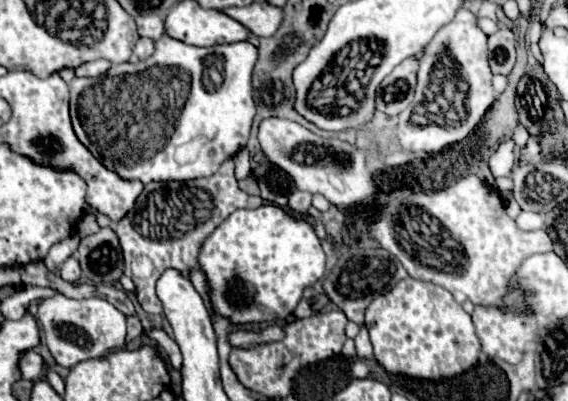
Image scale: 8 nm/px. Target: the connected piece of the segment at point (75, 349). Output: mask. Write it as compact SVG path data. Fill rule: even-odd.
M55 294L39 302L39 320L45 330L47 346L55 362L63 368L73 368L83 360L105 358L109 352L125 346L125 322L127 318L103 298L71 300Z

